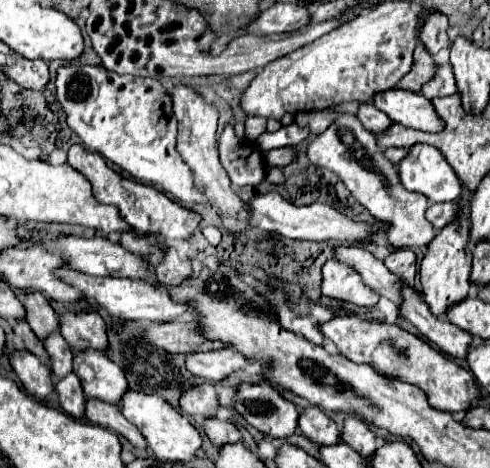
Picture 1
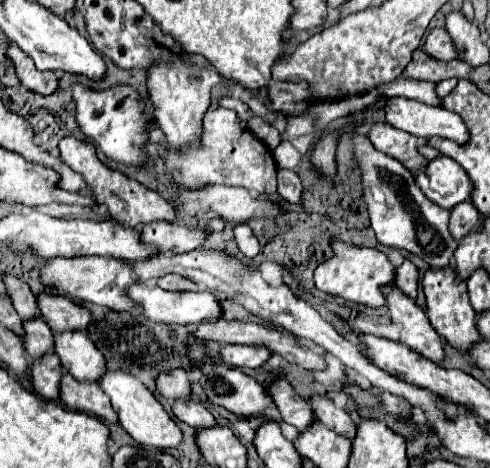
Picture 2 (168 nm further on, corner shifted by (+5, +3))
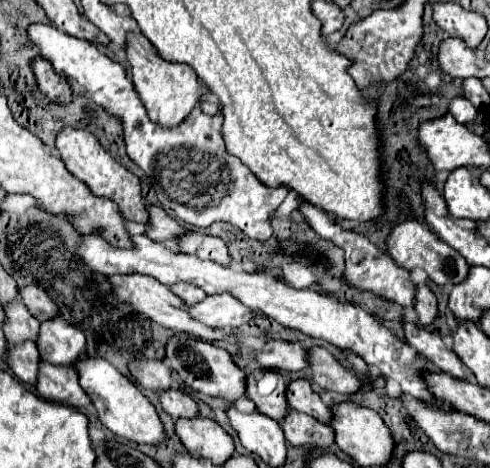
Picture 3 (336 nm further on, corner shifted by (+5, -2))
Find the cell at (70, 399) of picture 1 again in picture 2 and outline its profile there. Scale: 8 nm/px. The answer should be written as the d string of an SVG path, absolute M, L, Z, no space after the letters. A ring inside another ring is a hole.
M45 354L37 360L31 360L29 364L29 376L33 382L33 388L37 394L49 398L49 400L57 400L59 392L57 392L57 382L63 376L63 368L61 362L57 360L55 354Z

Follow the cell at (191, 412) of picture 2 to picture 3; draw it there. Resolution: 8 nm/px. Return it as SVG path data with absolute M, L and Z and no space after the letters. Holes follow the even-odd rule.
M169 389L169 391L161 393L161 405L173 419L181 419L181 417L193 419L199 415L197 403L189 395L185 395L183 391L177 391L177 389Z

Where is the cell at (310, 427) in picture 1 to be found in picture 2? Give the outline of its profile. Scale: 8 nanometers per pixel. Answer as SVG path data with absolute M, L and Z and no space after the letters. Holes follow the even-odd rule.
M273 380L267 386L267 392L273 398L283 422L295 426L297 430L303 430L313 422L313 412L307 400L303 400L287 380Z

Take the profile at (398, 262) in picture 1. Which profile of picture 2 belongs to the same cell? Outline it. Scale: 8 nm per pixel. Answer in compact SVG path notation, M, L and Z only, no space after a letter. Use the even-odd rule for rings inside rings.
M405 260L397 268L397 288L405 292L411 300L417 298L417 288L419 288L419 272L411 260Z

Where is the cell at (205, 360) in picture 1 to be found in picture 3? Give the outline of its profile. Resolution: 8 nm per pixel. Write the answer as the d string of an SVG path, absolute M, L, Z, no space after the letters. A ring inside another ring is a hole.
M291 341L265 343L265 347L255 353L255 361L263 369L277 369L277 371L299 371L307 367L305 347L301 343Z

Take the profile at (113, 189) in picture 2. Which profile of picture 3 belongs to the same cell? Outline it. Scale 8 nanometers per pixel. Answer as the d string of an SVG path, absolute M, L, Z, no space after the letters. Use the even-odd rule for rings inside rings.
M73 127L61 129L59 135L57 135L57 149L61 153L61 159L67 167L67 171L71 175L75 175L77 179L81 179L95 195L101 195L101 197L107 197L107 199L115 201L125 219L141 221L141 223L149 221L149 211L147 211L147 205L145 205L145 195L141 191L141 185L139 185L139 177L135 177L131 171L121 167L99 145L99 141L89 131L73 129Z

